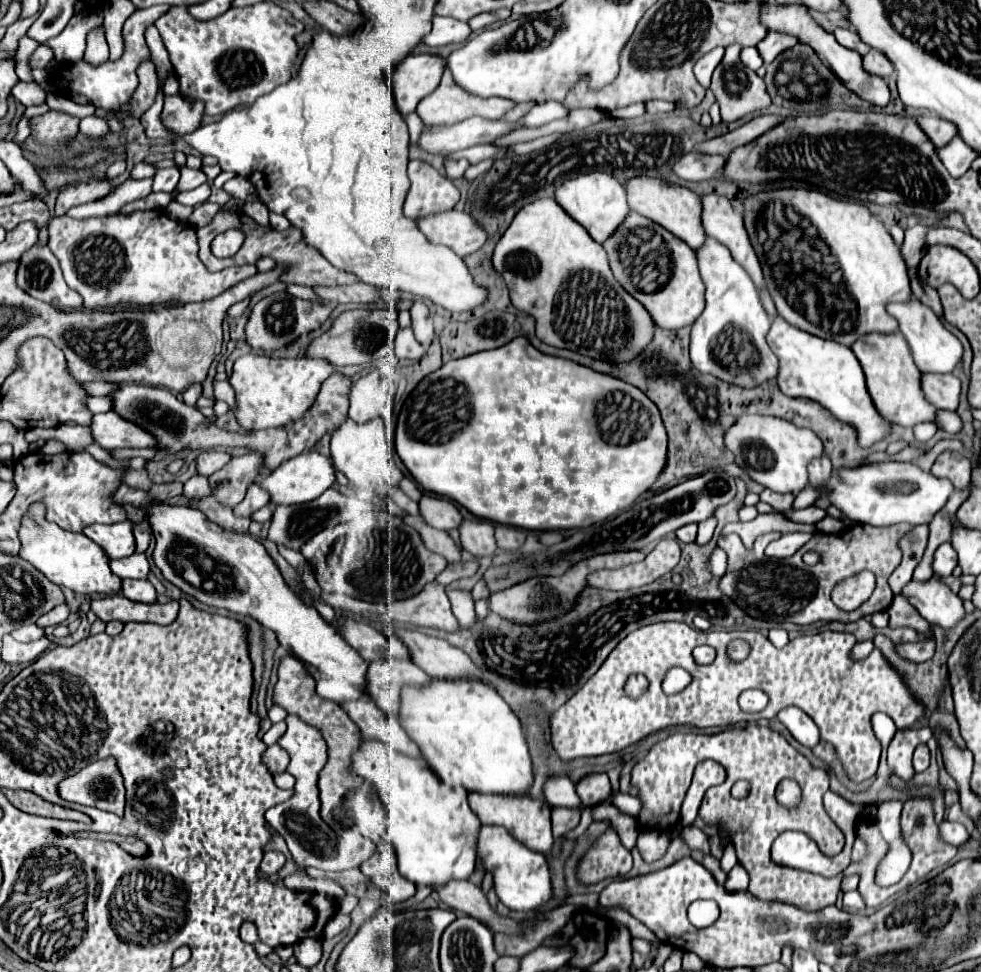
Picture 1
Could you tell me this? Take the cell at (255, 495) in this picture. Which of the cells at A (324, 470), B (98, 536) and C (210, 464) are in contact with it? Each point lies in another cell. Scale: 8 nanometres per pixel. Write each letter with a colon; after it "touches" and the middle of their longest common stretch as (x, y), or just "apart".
A: touches (265, 490)
B: apart
C: apart

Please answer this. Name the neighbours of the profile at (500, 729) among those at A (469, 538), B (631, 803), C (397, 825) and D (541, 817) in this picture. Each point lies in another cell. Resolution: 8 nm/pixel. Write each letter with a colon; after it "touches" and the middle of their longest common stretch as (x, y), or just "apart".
A: apart
B: apart
C: touches (441, 779)
D: touches (498, 794)

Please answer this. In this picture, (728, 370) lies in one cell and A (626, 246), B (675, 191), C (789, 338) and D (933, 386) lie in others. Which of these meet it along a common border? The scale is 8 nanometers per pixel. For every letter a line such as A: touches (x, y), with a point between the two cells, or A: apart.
A: touches (704, 285)
B: touches (702, 244)
C: touches (772, 350)
D: apart

